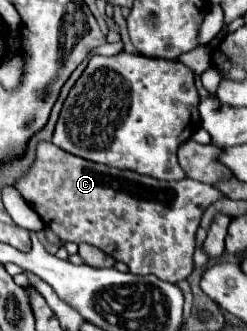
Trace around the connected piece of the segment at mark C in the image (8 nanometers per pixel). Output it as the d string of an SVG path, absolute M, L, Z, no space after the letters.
M38 142L36 158L28 172L16 180L16 188L44 224L58 234L61 240L92 244L116 260L128 264L132 274L145 276L152 273L161 280L172 283L185 280L194 269L195 235L204 210L226 198L218 188L210 184L188 178L164 182L130 170L118 170L106 164L78 158L74 154L66 154L52 142Z

